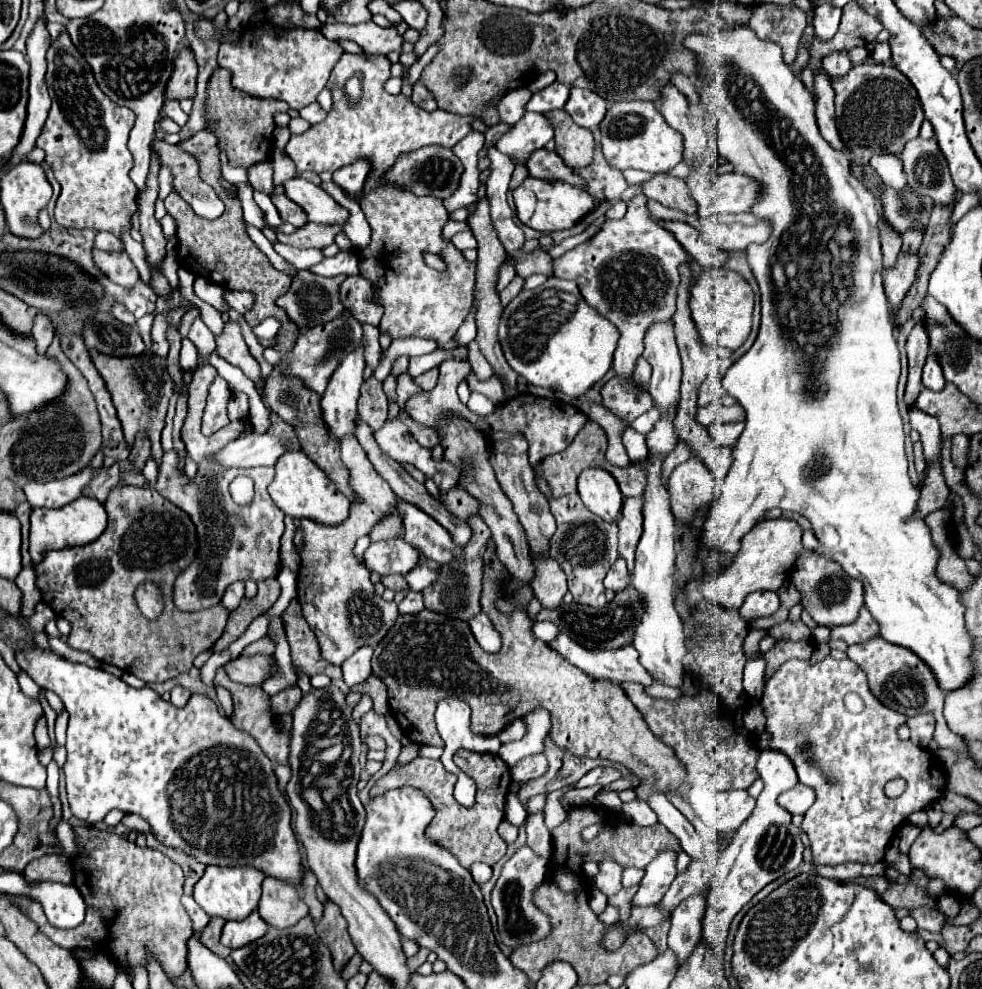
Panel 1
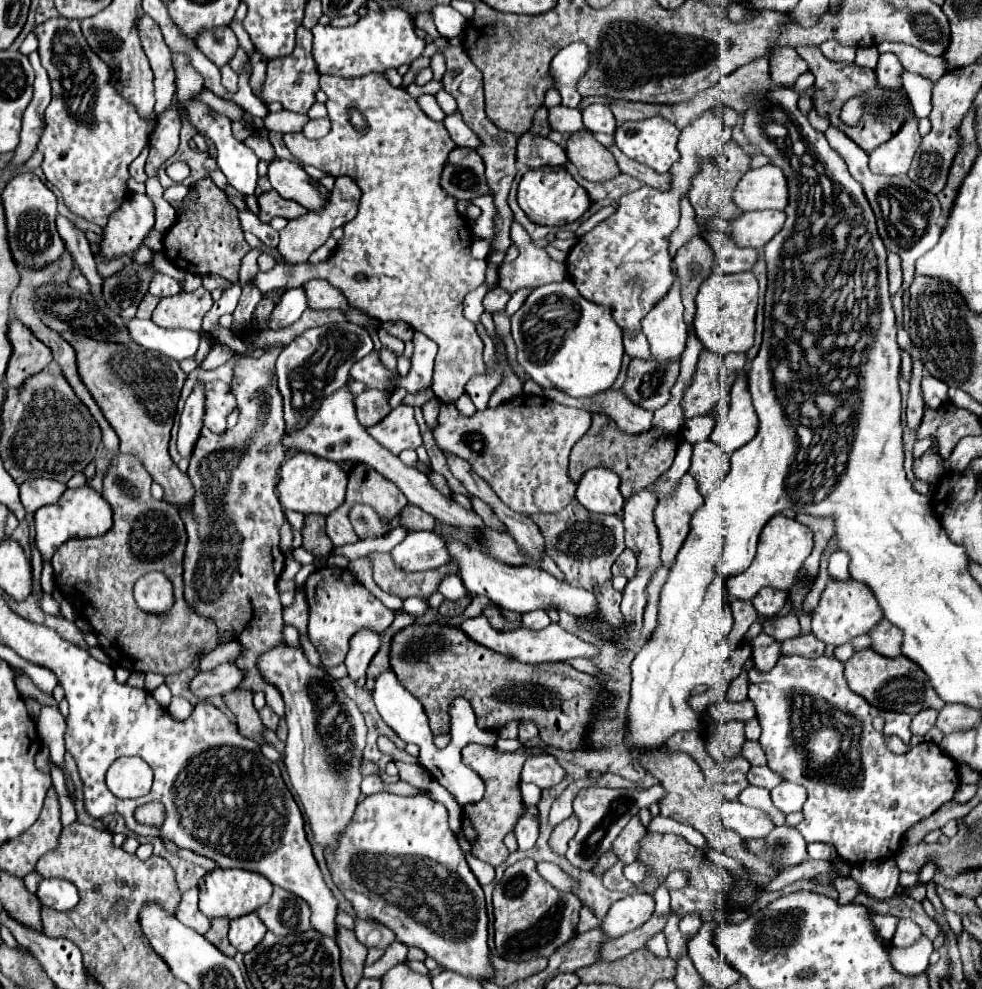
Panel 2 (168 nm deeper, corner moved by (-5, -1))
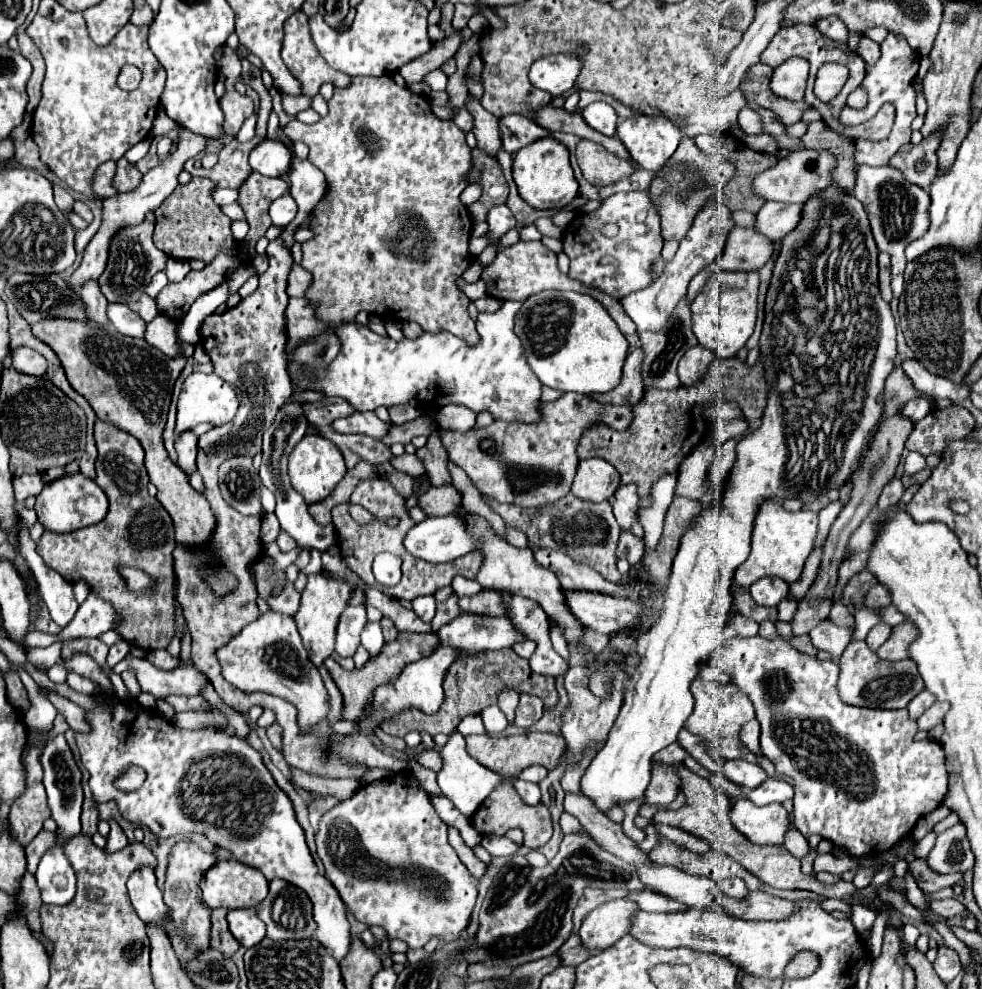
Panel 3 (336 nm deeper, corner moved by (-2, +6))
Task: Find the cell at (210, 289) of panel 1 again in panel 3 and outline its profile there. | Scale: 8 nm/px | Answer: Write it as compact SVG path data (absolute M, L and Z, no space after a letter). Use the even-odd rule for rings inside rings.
M168 260L168 266L166 266L166 276L170 282L180 282L186 274L190 272L190 264L186 260Z

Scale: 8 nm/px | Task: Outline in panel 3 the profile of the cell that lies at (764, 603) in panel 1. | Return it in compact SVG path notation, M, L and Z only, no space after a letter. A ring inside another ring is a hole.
M760 578L750 586L750 596L760 606L778 606L786 598L788 584L780 578Z

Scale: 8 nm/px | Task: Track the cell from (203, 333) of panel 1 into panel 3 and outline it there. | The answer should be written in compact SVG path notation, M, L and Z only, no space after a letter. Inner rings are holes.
M186 432L184 436L176 436L176 452L178 452L178 466L192 476L192 472L196 472L196 448L198 438L192 432Z

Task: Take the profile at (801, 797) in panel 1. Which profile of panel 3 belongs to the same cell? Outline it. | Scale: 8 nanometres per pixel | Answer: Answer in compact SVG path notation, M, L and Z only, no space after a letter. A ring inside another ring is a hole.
M768 778L768 780L764 780L764 784L760 784L758 788L748 792L748 798L758 806L792 800L792 796L794 796L794 788L788 782L776 780L776 778Z

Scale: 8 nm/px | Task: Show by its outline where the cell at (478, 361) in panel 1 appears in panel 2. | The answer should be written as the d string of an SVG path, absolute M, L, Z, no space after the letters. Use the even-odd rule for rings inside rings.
M477 287L475 291L471 291L471 295L467 295L467 299L465 299L465 317L469 319L469 321L473 321L475 325L479 325L481 323L481 315L485 313L485 309L483 309L483 305L481 305L481 301L483 301L483 297L485 297L485 293L487 293L487 287Z

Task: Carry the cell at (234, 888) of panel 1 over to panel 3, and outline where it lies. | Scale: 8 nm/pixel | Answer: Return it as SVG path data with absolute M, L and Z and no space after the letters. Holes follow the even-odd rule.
M218 860L200 882L202 898L208 908L254 908L268 896L268 880L264 874L238 860Z

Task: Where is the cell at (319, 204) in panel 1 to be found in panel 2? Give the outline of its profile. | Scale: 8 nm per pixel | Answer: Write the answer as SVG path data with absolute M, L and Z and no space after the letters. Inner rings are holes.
M275 159L267 173L273 189L291 201L297 201L307 211L321 211L329 203L329 191L311 179L299 163Z

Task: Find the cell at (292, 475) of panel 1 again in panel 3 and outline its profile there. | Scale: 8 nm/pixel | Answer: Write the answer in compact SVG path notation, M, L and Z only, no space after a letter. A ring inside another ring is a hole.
M306 434L294 446L294 450L288 458L288 468L290 468L290 480L292 480L294 490L298 494L302 494L308 504L316 504L316 502L324 500L334 490L334 486L342 480L342 476L346 474L344 458L342 458L338 446L318 434Z

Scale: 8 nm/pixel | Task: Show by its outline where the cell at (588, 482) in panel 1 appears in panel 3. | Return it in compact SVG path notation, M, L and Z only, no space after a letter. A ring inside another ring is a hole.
M602 458L580 460L572 484L572 492L588 502L610 500L620 484L620 476L612 464Z

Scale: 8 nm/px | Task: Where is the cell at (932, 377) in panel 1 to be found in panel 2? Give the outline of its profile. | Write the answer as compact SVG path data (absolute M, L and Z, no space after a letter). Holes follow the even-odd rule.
M927 375L921 381L921 389L923 389L925 407L941 407L943 403L947 403L947 391L949 391L949 387L943 381Z

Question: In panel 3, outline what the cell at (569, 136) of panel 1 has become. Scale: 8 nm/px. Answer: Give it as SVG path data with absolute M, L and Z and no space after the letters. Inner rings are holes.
M590 140L578 142L576 158L584 178L596 186L614 184L618 180L628 178L634 172L634 164L630 160L620 158L612 152L606 152L604 146Z

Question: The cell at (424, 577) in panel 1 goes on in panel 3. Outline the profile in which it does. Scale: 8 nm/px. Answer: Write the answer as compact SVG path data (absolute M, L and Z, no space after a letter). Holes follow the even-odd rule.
M456 576L456 580L452 582L452 588L458 596L474 596L474 594L484 590L476 580L466 580L462 576Z

